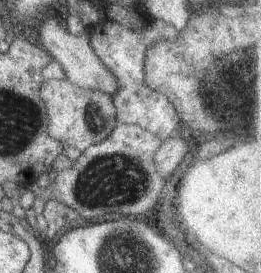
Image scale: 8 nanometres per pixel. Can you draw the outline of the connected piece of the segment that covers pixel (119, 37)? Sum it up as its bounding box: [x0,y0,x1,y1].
[87,16,181,141]

